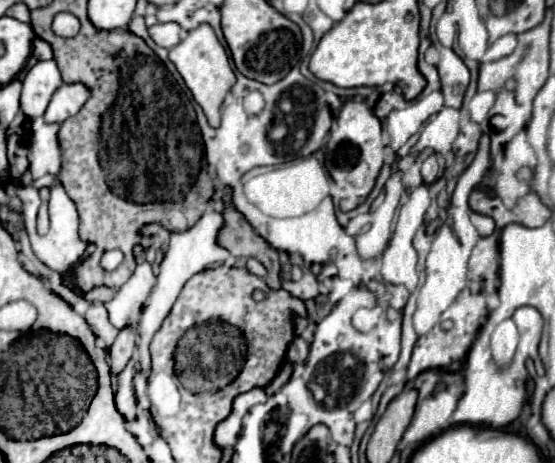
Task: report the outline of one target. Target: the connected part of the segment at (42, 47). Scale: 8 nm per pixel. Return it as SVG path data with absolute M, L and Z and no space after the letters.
M34 40L34 48L32 48L32 56L30 62L38 62L38 60L50 60L52 58L52 48L48 42L42 40Z

